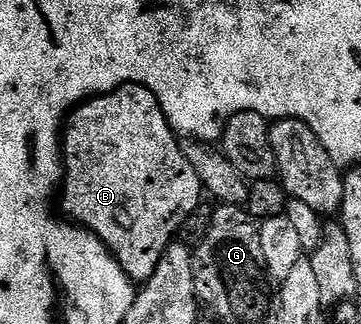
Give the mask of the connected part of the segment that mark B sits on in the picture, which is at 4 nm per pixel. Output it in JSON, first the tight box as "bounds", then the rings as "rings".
{"bounds":[60,84,201,284],"rings":[[[127,84],[110,94],[88,99],[64,123],[60,213],[68,221],[90,230],[113,253],[113,259],[133,283],[143,284],[155,276],[163,252],[180,235],[177,233],[181,225],[196,212],[201,198],[199,176],[195,176],[195,168],[191,168],[178,135],[169,127],[159,100],[147,88]]]}

